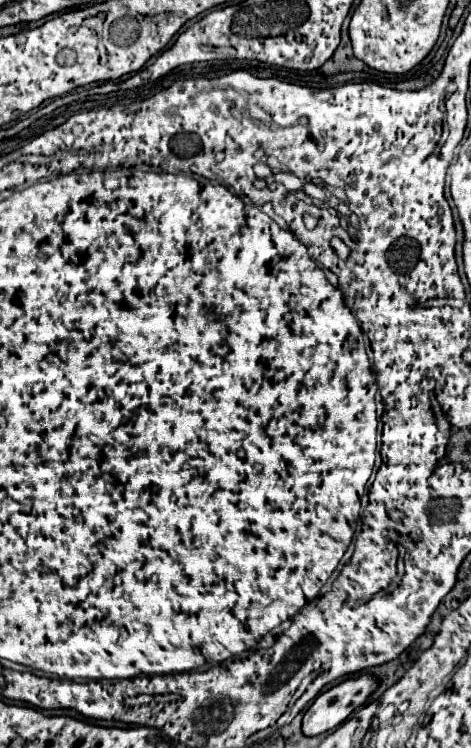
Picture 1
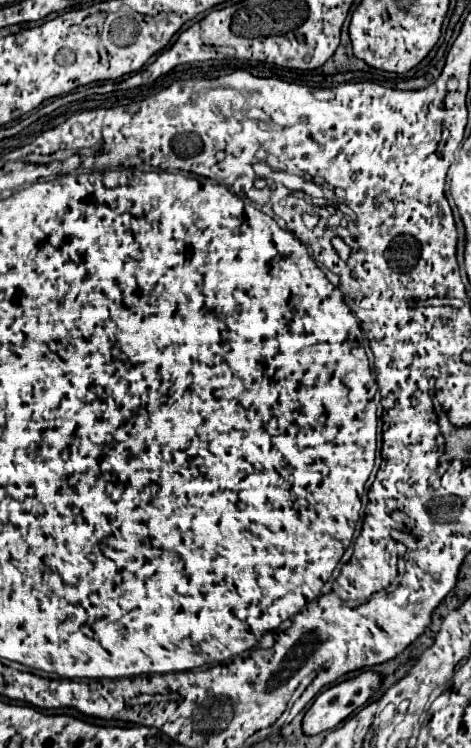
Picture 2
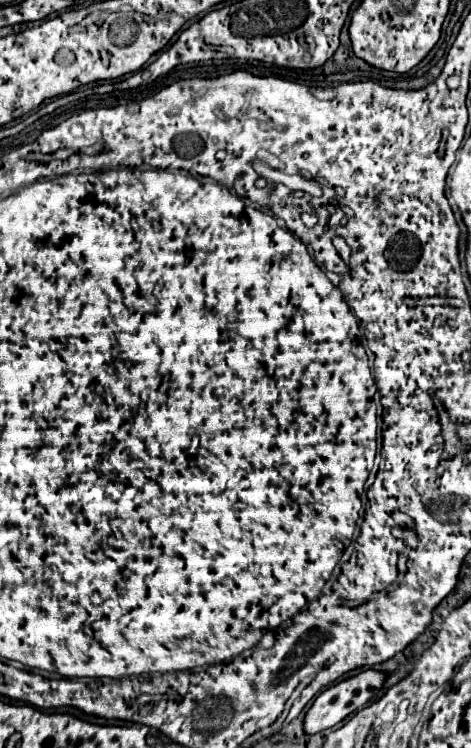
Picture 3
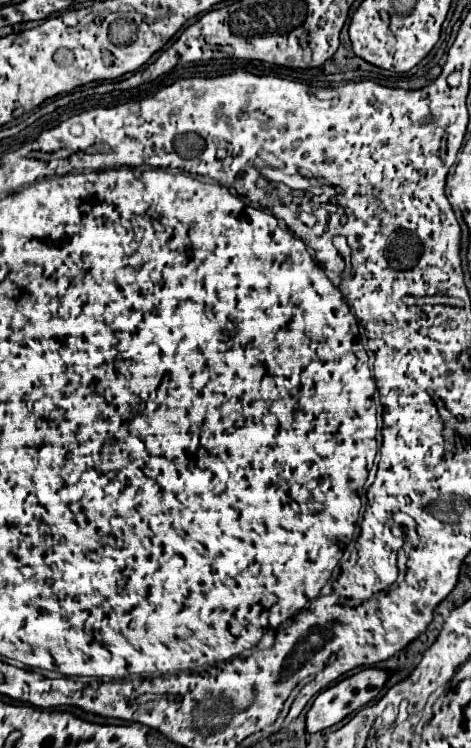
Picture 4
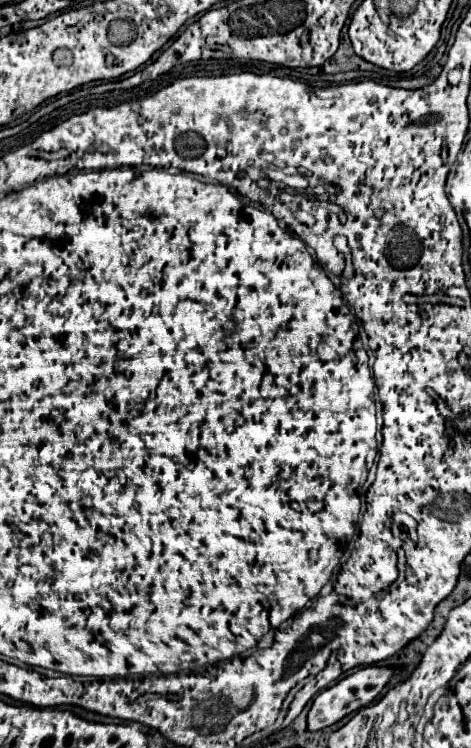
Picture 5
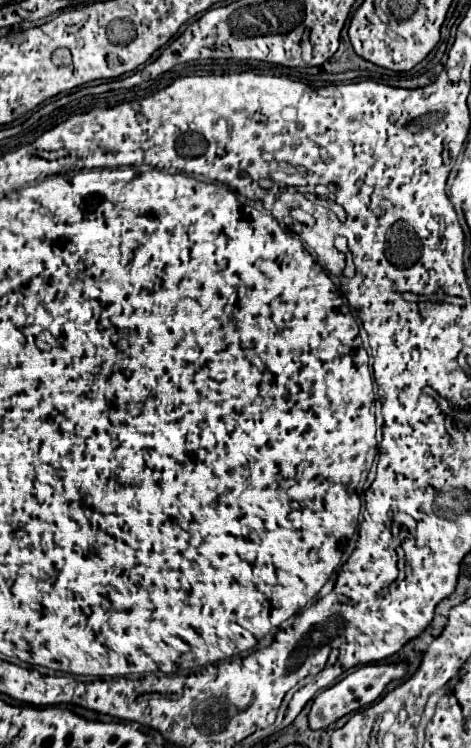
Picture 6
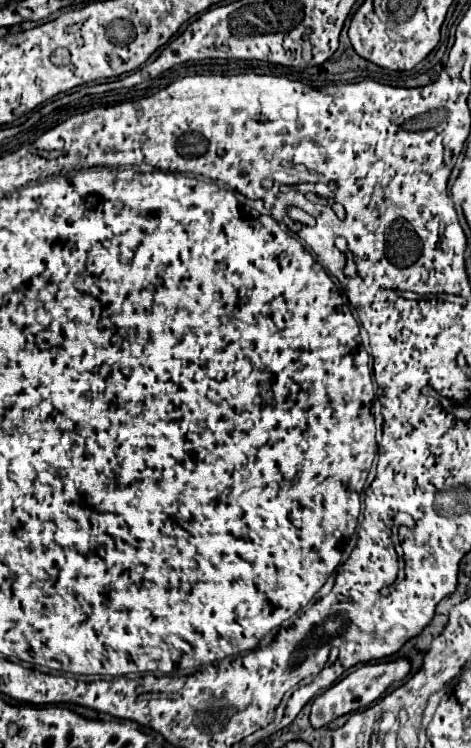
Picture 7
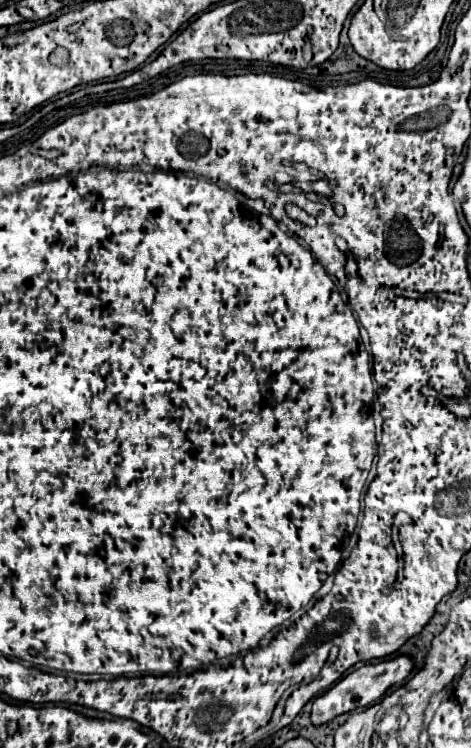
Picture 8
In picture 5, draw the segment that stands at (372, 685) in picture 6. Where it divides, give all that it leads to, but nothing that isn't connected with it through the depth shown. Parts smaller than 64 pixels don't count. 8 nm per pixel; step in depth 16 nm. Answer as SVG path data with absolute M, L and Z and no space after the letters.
M366 666L366 668L360 668L358 672L346 676L344 680L340 680L338 684L322 690L314 702L312 702L312 708L308 712L308 730L310 732L316 732L316 730L324 730L336 722L340 722L344 716L364 708L366 704L370 704L372 700L376 700L376 696L382 692L382 688L388 684L388 680L392 676L400 674L400 668L378 668L378 666Z

